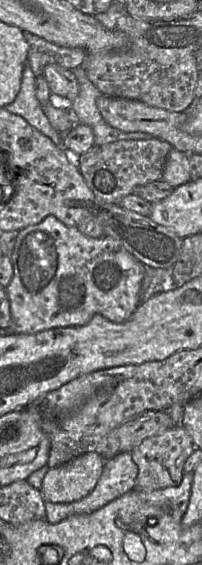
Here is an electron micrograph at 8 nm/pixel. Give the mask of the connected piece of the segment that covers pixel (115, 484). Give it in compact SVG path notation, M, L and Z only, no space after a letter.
M120 453L112 459L107 459L96 486L84 498L70 503L45 501L45 519L51 524L56 524L73 515L94 512L134 490L137 487L137 475L138 467L130 453Z

